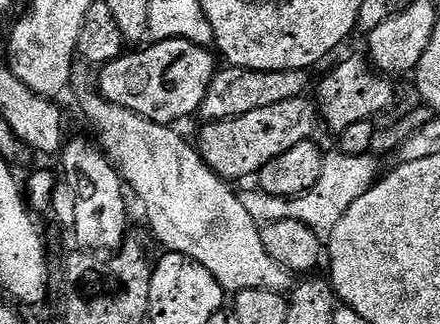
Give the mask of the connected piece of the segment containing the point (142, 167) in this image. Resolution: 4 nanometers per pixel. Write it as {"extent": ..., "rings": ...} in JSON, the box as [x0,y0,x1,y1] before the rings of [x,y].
{"extent":[79,90,292,292],"rings":[[[98,90],[83,91],[79,103],[87,119],[103,134],[102,150],[121,172],[122,178],[139,190],[147,206],[147,219],[167,251],[188,255],[205,265],[224,292],[269,289],[290,292],[292,272],[273,261],[261,245],[260,224],[245,209],[230,182],[222,179],[198,153],[194,142],[186,143],[174,126],[142,119],[124,107],[108,103]]]}

